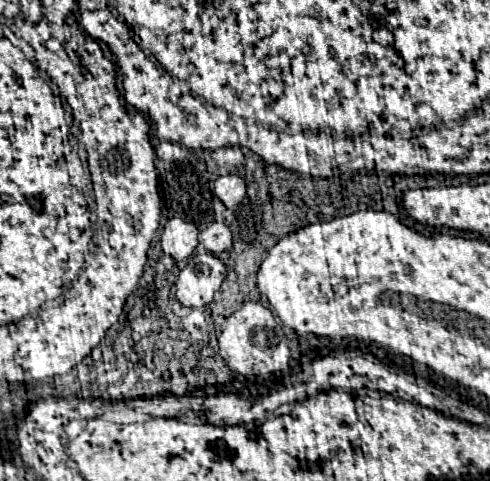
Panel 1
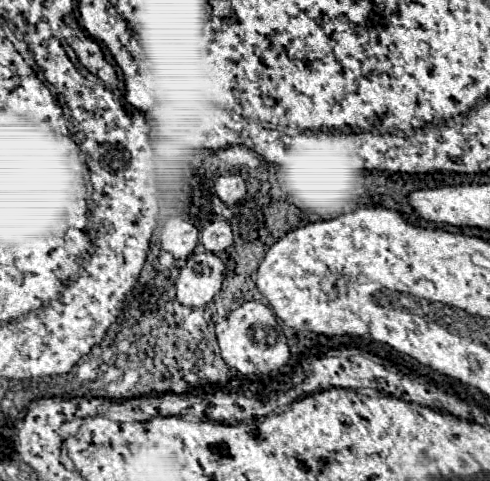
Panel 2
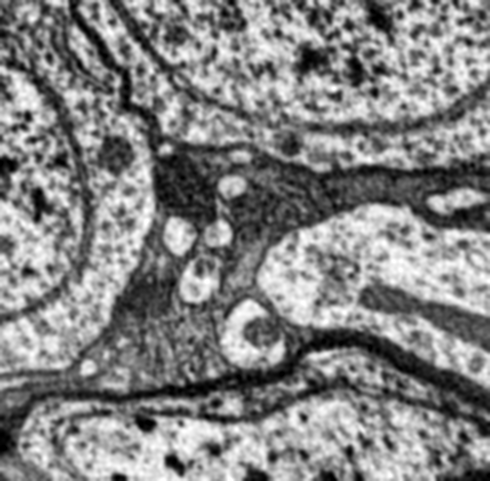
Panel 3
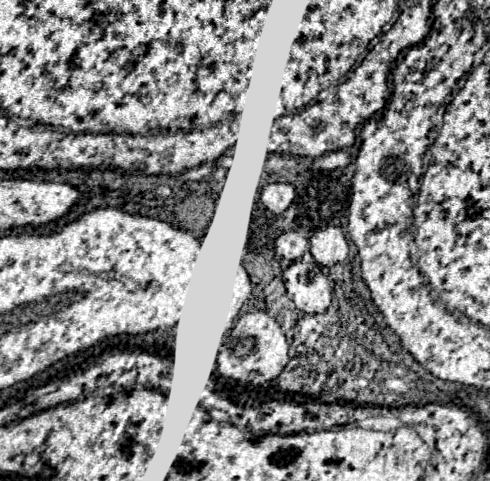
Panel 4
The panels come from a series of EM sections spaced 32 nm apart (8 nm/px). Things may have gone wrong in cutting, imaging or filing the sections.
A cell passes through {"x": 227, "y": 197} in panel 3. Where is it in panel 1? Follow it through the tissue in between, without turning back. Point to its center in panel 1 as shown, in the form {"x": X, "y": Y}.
{"x": 231, "y": 190}

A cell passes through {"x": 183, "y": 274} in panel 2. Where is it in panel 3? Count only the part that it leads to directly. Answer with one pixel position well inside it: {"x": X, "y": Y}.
{"x": 202, "y": 276}

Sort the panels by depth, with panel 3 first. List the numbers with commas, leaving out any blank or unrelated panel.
3, 2, 1, 4

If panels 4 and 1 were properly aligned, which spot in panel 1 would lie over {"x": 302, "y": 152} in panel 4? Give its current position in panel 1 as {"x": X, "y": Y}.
{"x": 205, "y": 146}

